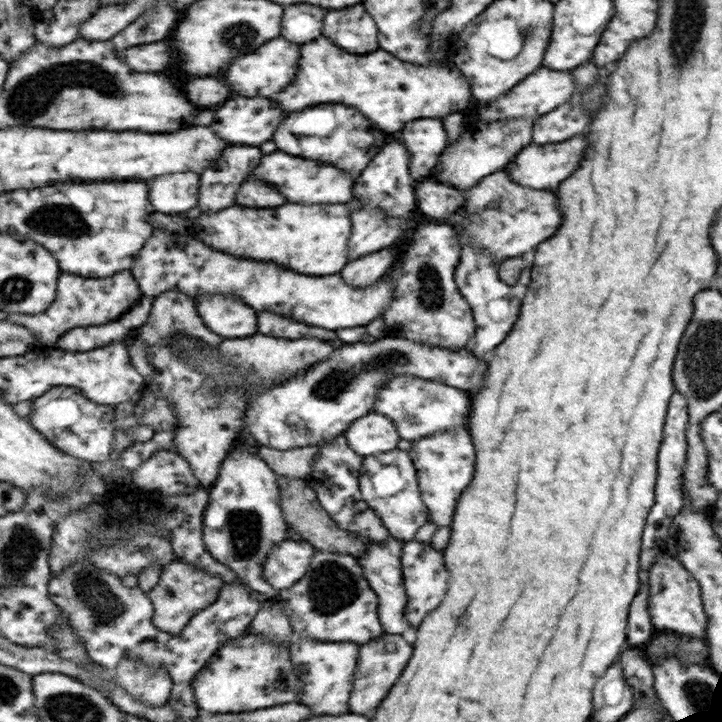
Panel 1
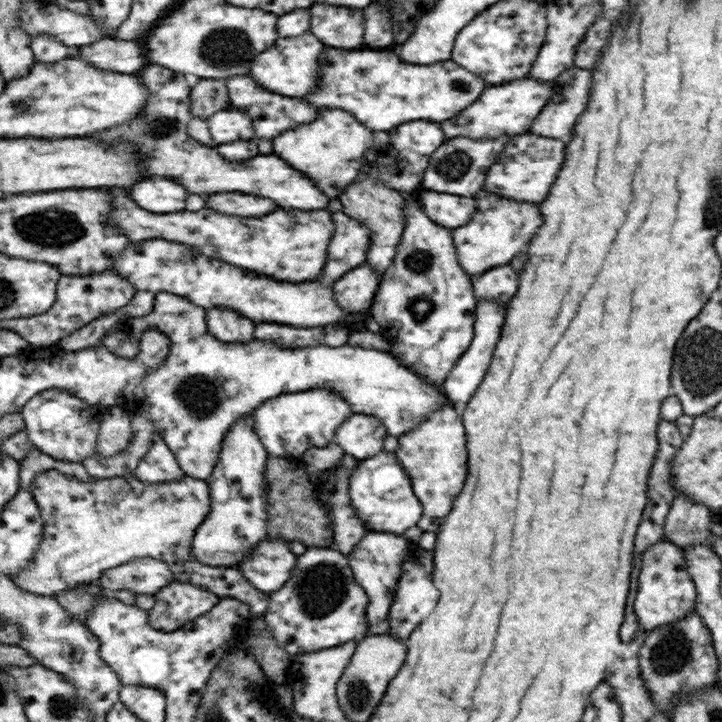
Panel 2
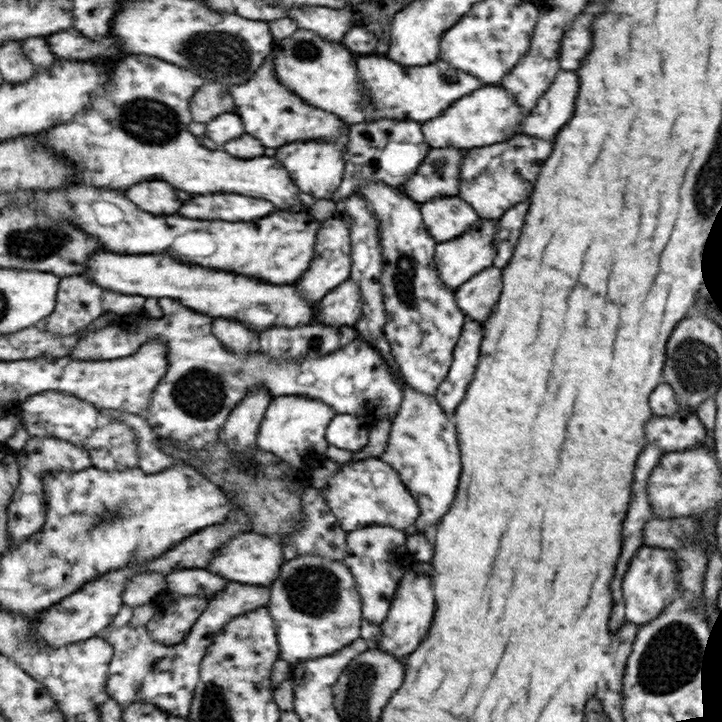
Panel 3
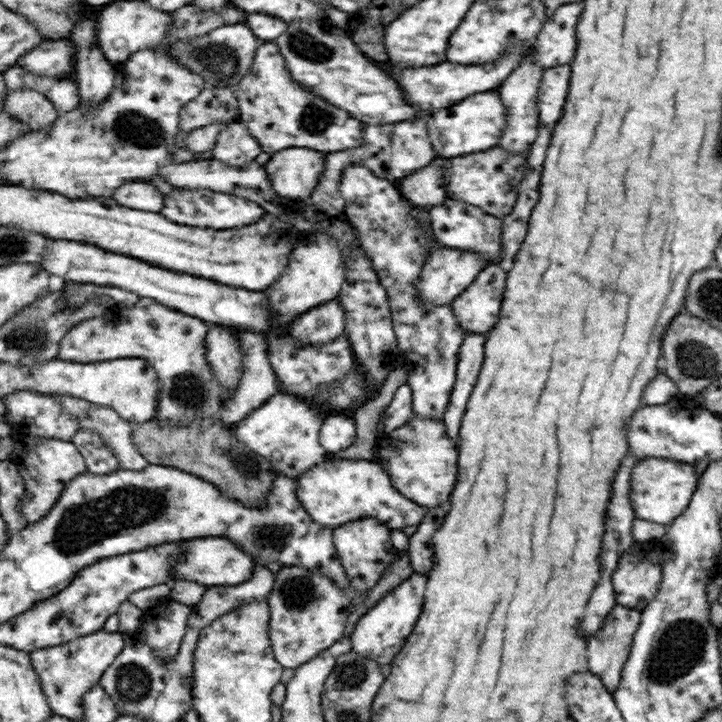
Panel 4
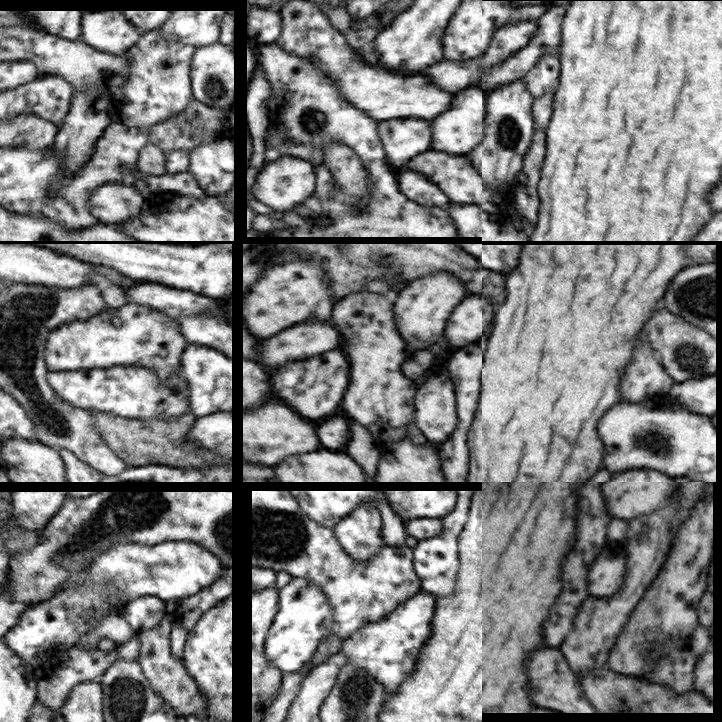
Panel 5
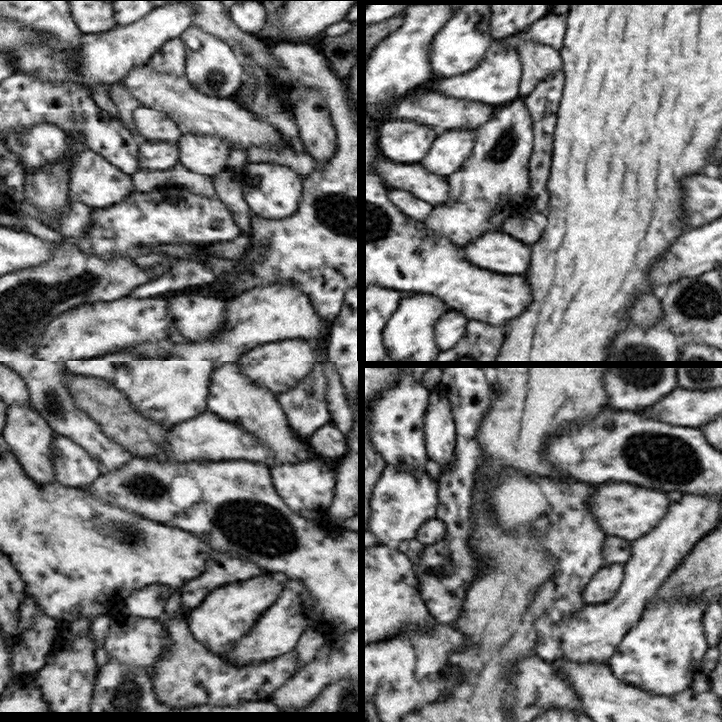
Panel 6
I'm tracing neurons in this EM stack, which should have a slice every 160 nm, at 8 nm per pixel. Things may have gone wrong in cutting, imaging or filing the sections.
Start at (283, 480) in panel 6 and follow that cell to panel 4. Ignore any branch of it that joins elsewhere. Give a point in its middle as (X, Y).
(339, 491)

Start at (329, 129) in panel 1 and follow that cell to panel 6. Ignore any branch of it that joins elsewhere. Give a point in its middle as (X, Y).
(276, 192)

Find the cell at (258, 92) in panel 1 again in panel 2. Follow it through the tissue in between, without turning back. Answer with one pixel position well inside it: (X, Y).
(289, 69)

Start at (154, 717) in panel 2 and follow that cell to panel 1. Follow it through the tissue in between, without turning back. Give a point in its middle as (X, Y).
(152, 686)

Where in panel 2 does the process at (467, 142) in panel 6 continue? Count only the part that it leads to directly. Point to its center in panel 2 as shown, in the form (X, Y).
(503, 110)

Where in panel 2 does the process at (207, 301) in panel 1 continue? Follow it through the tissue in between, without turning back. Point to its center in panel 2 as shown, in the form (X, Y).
(227, 326)

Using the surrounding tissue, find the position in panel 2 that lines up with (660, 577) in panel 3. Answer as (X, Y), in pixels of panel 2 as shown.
(663, 571)

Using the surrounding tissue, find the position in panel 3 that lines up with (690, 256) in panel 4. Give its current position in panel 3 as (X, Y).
(680, 262)

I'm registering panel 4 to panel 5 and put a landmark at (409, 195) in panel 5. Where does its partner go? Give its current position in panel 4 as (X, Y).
(402, 199)

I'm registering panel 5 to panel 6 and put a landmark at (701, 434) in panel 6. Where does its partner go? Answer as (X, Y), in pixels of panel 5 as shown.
(693, 420)

